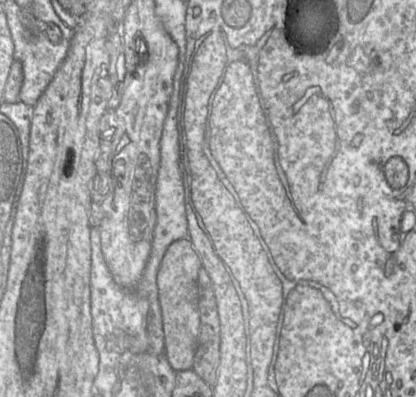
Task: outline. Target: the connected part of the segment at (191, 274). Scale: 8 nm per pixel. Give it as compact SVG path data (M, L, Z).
M188 238L174 241L167 249L158 275L158 297L164 331L164 351L170 367L177 372L191 369L199 334L198 274L201 259Z

